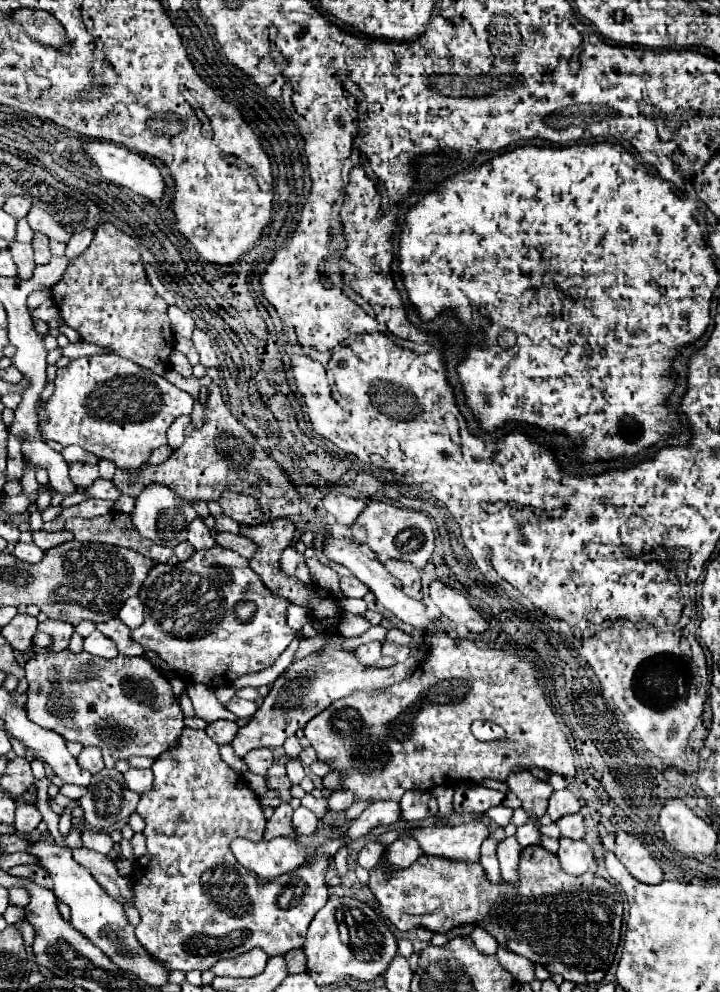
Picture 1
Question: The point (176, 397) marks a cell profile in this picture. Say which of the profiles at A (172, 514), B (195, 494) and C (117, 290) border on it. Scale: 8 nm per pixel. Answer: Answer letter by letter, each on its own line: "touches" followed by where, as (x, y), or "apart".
A: apart
B: touches (131, 468)
C: touches (137, 363)

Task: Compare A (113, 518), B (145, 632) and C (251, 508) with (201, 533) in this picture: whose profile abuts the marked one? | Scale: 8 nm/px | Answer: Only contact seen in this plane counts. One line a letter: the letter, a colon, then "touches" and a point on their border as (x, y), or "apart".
A: apart
B: touches (205, 548)
C: apart

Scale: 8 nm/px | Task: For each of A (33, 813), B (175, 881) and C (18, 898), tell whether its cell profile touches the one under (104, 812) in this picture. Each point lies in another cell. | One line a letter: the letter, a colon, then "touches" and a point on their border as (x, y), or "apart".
A: apart
B: touches (137, 803)
C: apart

